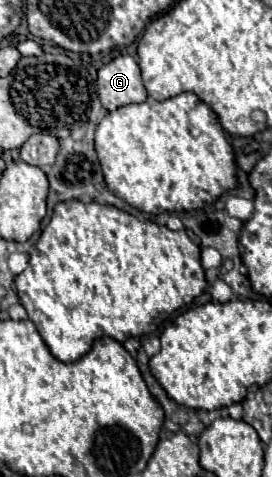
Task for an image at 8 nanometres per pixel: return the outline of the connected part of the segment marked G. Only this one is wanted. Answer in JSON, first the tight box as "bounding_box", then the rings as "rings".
{"bounding_box":[96,54,148,112],"rings":[[[122,54],[112,62],[104,64],[98,70],[96,84],[100,102],[108,112],[126,104],[146,102],[148,98],[148,92],[140,78],[140,68],[136,60],[128,54]]]}

